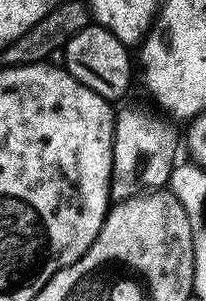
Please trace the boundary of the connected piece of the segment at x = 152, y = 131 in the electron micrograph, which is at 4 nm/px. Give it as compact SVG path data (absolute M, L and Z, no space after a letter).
M127 108L115 117L111 199L128 200L148 190L159 190L170 181L177 163L175 151L181 148L181 136L167 120L143 108Z

